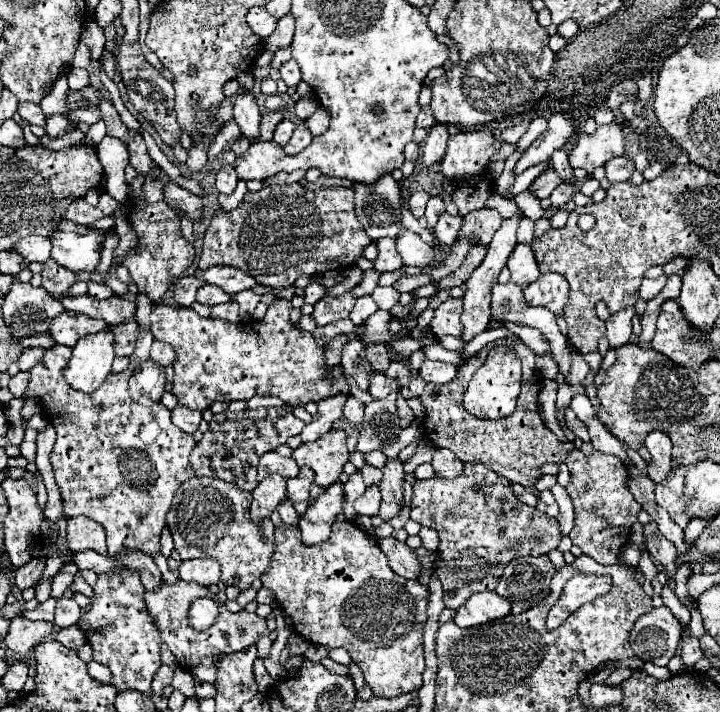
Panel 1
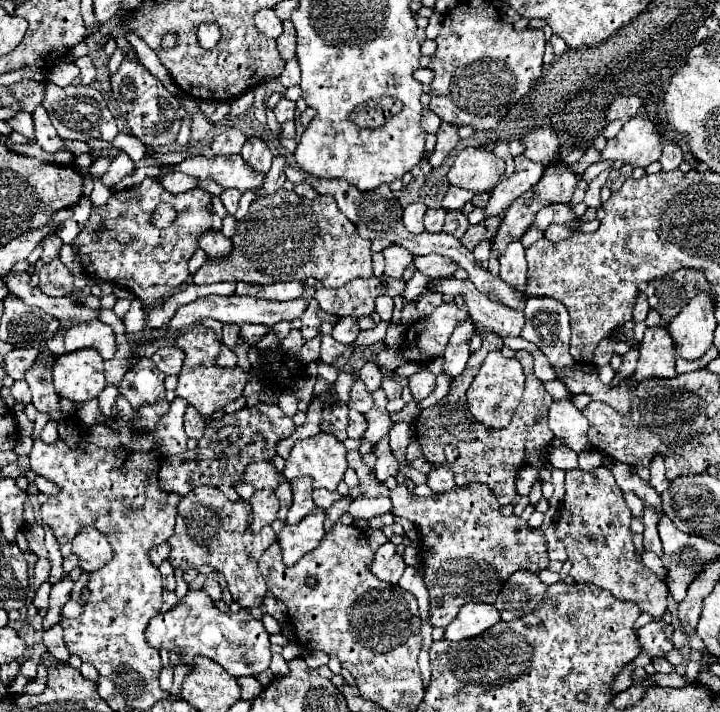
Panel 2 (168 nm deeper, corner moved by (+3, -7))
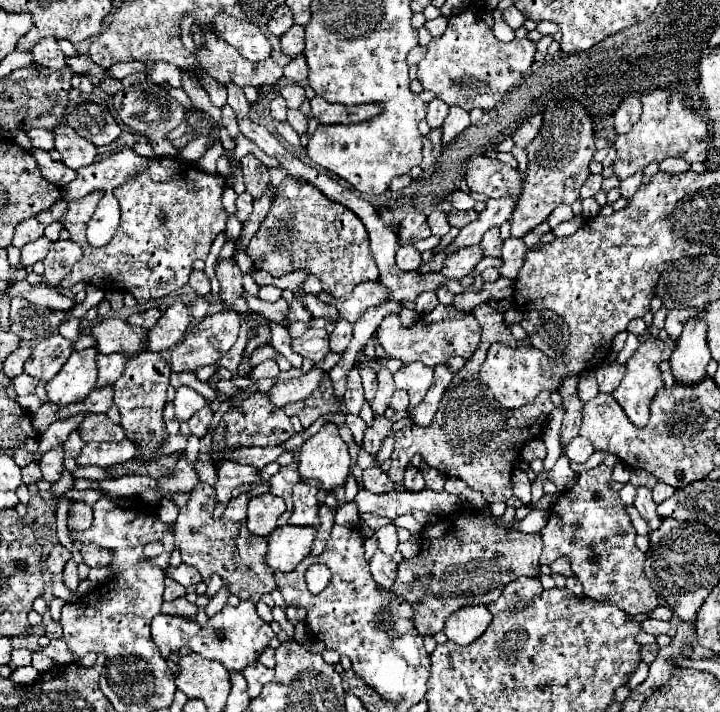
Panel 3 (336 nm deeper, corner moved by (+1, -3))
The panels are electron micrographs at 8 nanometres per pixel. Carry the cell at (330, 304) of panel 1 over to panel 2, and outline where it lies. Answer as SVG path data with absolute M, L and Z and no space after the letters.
M315 298L309 302L309 308L303 312L303 326L299 328L301 330L301 336L305 338L305 340L311 340L311 338L315 338L315 334L319 332L319 324L321 324L321 320L317 318L317 312L319 312L319 304L315 302Z

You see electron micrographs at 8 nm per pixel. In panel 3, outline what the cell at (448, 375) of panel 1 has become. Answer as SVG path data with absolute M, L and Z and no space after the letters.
M407 364L401 366L395 374L395 386L403 388L409 392L409 410L413 410L425 396L425 392L431 386L433 380L433 368L425 366L425 364Z

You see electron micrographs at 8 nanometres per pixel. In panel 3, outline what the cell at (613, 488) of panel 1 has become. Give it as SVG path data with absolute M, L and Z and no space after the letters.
M599 464L577 476L577 482L561 494L551 508L547 526L541 530L543 552L541 564L551 564L557 556L567 556L573 576L583 584L585 596L593 600L613 600L621 610L631 614L651 612L659 596L643 572L645 554L635 546L635 528L617 492L611 490L611 468Z

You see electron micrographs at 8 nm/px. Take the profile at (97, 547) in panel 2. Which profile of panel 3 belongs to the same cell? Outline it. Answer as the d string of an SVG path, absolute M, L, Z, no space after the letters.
M83 544L81 548L81 556L83 556L83 562L91 568L101 568L101 566L109 566L111 558L113 558L113 550L107 550L107 548L101 548L97 544Z

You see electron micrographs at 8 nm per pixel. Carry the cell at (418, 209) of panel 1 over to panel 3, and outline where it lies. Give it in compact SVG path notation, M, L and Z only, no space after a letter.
M409 212L405 216L405 220L399 224L397 236L401 238L403 244L409 244L415 238L427 238L431 236L429 232L429 224L427 224L427 216L423 212Z

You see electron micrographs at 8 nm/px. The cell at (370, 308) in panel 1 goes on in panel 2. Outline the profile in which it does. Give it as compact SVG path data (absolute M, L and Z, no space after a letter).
M341 318L335 326L333 326L333 332L331 332L331 336L337 340L337 342L341 342L341 344L353 344L355 342L355 338L357 338L357 334L359 334L359 328L357 328L357 324L355 324L355 318Z

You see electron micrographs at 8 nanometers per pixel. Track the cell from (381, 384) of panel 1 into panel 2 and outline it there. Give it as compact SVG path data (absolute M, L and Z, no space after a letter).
M359 378L351 386L351 396L349 396L349 404L347 406L357 410L357 412L361 412L361 414L365 414L365 412L369 412L373 408L373 398L371 398L371 394L367 394L365 384Z

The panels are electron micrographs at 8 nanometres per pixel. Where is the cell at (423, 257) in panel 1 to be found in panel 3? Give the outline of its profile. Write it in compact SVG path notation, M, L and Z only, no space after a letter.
M469 246L469 248L459 248L457 252L451 252L445 256L441 274L461 280L463 276L473 272L473 266L483 258L479 246Z

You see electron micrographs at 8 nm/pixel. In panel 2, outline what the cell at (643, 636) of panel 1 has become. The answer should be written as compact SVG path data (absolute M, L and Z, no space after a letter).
M663 620L645 624L645 626L639 630L637 638L639 638L641 650L649 652L651 658L655 658L655 656L661 656L661 658L663 658L665 652L673 650L673 642L671 642L671 638L673 638L673 628L671 628L671 624L665 624Z

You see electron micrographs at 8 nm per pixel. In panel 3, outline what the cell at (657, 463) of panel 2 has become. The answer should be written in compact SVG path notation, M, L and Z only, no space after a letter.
M657 482L655 484L655 488L653 488L653 500L659 504L659 502L663 502L663 500L667 500L669 496L673 494L673 486L669 486L669 484L665 484L665 482Z

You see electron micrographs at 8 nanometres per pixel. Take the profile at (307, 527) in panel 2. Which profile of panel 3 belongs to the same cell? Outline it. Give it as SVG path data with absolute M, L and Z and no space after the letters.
M279 526L271 532L267 564L273 570L291 572L313 546L313 538L317 534L315 526Z

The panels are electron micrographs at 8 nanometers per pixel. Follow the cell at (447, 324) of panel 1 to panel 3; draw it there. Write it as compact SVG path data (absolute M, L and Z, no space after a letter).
M435 306L433 312L425 314L419 322L405 328L399 324L397 314L389 314L377 328L377 336L381 346L387 350L389 358L399 358L403 364L423 362L427 366L437 366L453 356L469 358L479 344L479 324L469 312L459 312L453 306Z

